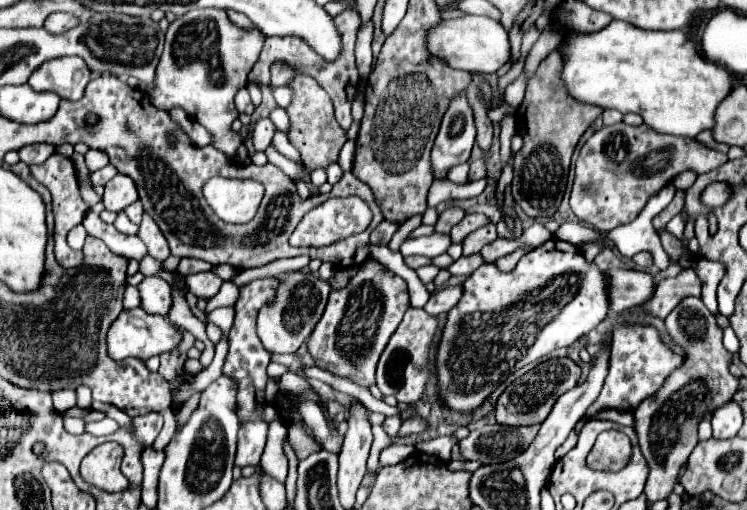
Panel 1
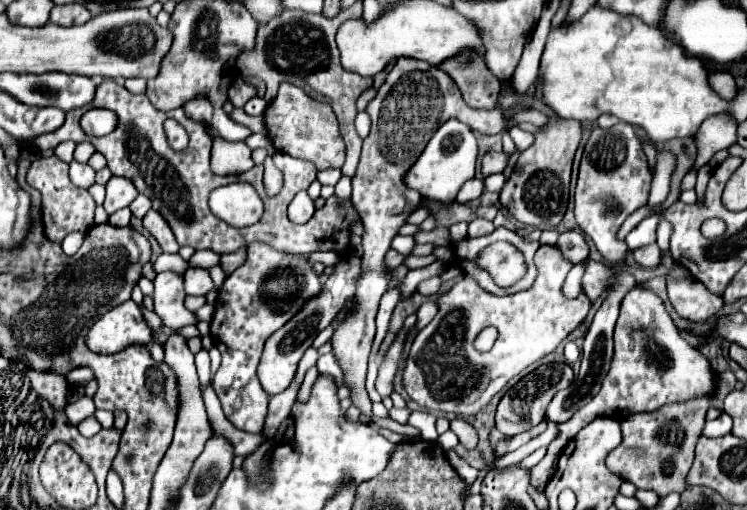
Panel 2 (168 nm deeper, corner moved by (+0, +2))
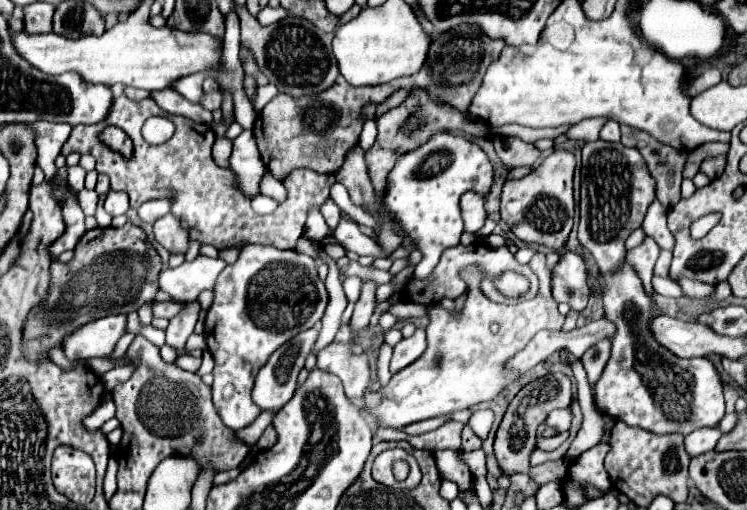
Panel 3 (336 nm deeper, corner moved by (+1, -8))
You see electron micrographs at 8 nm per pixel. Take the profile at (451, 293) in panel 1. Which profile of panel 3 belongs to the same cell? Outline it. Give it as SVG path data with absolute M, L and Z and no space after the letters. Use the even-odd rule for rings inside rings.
M417 328L411 338L403 338L395 348L393 348L393 360L391 360L391 374L403 370L411 362L415 362L427 348L425 340L425 330Z

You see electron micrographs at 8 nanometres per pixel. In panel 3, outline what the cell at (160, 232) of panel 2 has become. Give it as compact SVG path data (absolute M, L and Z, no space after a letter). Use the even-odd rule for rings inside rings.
M173 214L163 216L161 220L155 222L153 232L155 232L155 240L161 246L165 246L171 254L187 252L187 236L189 236L189 230L181 226L181 222L179 222L177 216L173 216Z

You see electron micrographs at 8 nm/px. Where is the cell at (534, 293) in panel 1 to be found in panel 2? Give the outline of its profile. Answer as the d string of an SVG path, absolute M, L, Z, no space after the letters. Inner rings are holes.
M540 246L534 264L538 278L528 290L496 296L486 292L476 280L464 276L438 298L440 310L416 336L404 368L404 388L410 398L422 408L444 414L478 414L512 376L554 352L584 322L592 308L590 298L584 292L576 298L568 298L562 292L562 284L570 272L570 260L556 246ZM488 326L498 330L498 338L488 352L478 352L474 340Z

